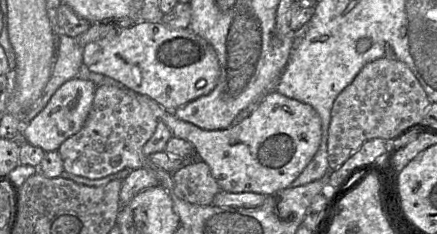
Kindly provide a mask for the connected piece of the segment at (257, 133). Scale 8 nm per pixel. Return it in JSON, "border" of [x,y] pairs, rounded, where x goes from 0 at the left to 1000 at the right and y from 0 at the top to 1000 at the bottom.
{"border":[[[192,274],[185,278],[176,333],[211,346],[220,368],[254,363],[288,380],[286,393],[323,444],[336,444],[352,496],[387,547],[394,581],[426,598],[446,628],[451,675],[476,701],[503,812],[522,825],[581,821],[618,833],[661,799],[714,684],[732,624],[737,538],[728,483],[709,449],[650,410],[632,385],[606,402],[581,474],[547,530],[531,530],[510,556],[476,560],[407,509],[398,491],[400,474],[382,474],[343,415],[316,402],[252,329],[208,308]]]}

